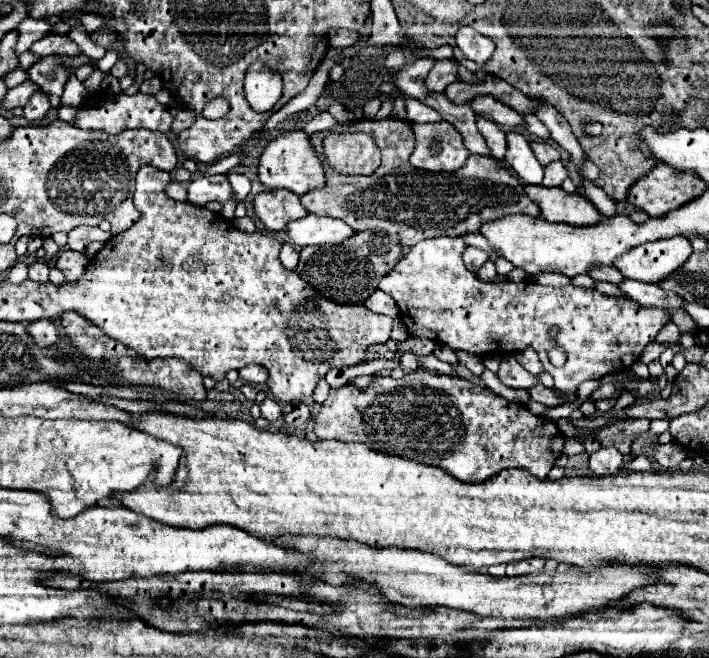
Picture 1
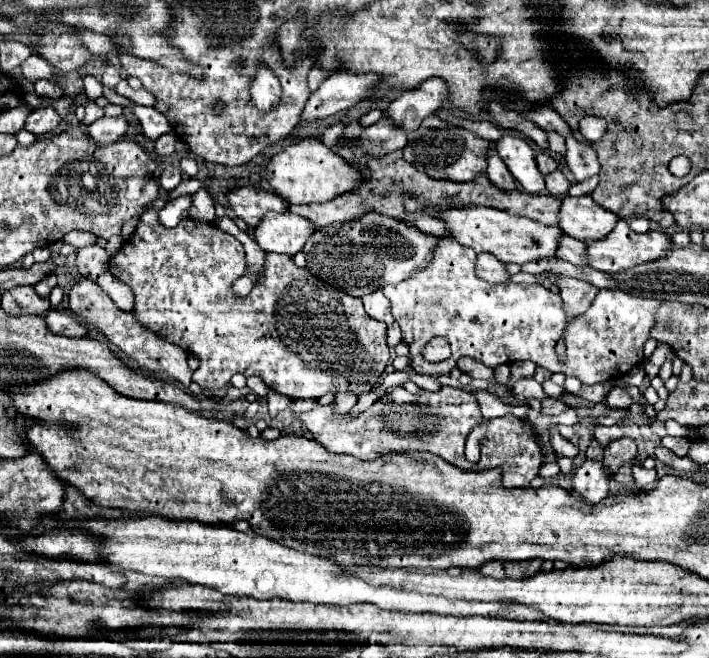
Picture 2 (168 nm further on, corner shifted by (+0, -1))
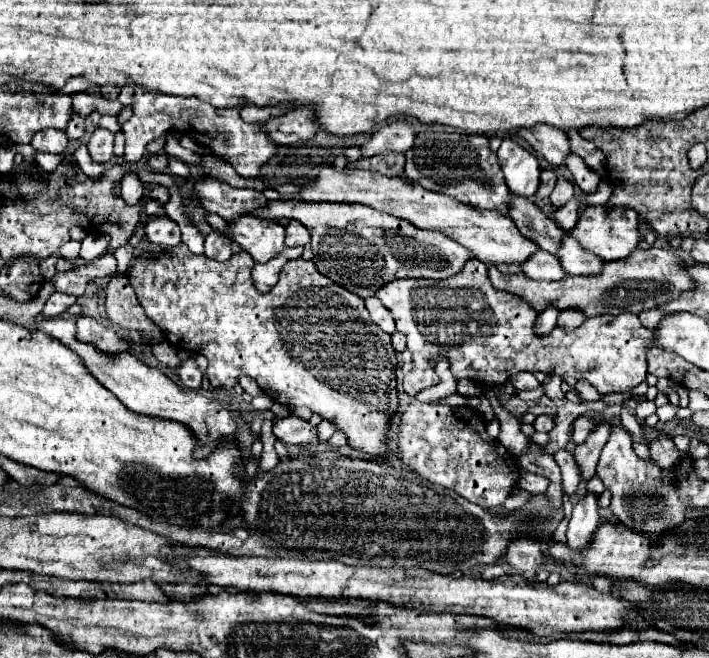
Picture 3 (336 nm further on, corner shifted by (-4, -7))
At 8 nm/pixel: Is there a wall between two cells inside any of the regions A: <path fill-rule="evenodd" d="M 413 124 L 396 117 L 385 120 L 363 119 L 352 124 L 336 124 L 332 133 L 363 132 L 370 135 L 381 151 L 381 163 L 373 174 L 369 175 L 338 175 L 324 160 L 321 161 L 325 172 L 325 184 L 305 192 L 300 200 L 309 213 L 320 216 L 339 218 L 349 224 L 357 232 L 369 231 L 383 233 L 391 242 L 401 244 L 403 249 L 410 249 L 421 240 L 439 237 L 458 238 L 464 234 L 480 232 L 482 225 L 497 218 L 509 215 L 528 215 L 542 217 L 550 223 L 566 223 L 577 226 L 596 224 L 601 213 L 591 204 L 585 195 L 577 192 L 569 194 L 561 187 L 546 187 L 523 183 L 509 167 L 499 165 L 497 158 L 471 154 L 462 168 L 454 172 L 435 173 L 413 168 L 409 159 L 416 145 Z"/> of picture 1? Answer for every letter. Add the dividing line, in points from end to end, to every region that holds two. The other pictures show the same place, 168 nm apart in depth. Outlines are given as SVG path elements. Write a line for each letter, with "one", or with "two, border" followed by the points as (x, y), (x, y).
A: two, border (524, 184), (522, 186), (523, 191), (538, 207), (539, 216)

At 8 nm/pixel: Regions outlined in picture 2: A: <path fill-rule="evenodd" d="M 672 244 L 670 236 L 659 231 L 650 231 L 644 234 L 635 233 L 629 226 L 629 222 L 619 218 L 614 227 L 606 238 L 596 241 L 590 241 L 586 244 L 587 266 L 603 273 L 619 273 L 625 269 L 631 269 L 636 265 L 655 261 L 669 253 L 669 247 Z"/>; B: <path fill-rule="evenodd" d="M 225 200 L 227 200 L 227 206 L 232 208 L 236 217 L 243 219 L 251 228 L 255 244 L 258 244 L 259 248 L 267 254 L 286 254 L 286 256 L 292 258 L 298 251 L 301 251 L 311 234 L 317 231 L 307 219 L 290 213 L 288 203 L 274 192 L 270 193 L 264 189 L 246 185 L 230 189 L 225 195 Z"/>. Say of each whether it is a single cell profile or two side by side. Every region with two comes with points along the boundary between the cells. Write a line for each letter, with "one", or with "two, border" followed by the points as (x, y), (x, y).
A: one
B: two, border (287, 211), (267, 212), (252, 229)

